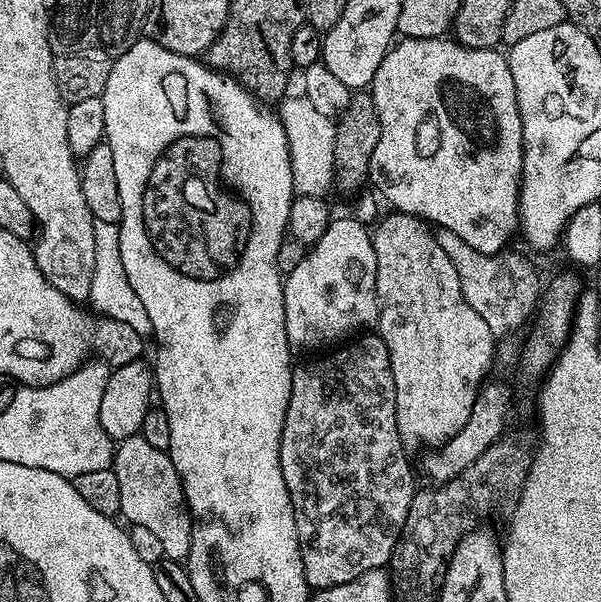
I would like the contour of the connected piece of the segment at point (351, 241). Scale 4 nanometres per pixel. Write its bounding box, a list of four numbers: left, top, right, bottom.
[285,216,378,350]

